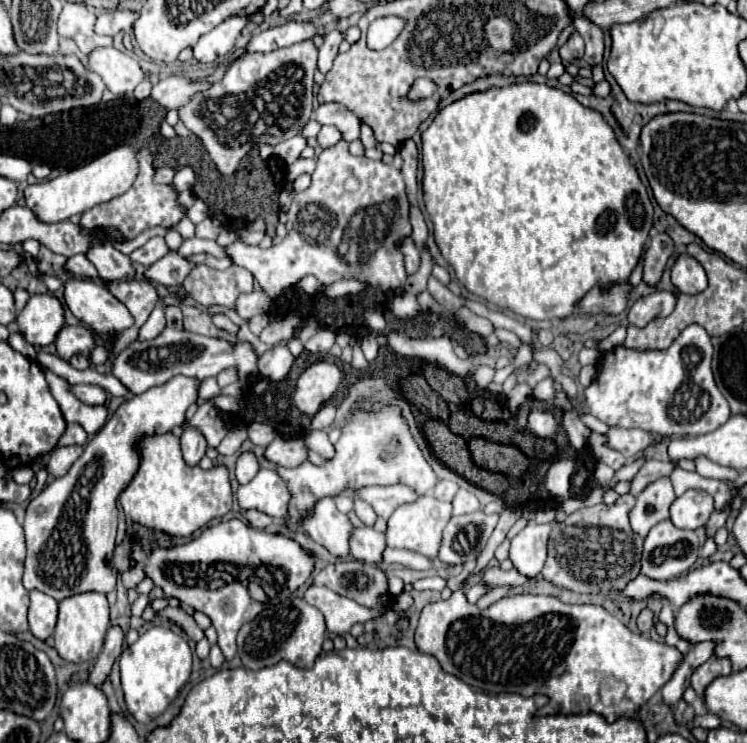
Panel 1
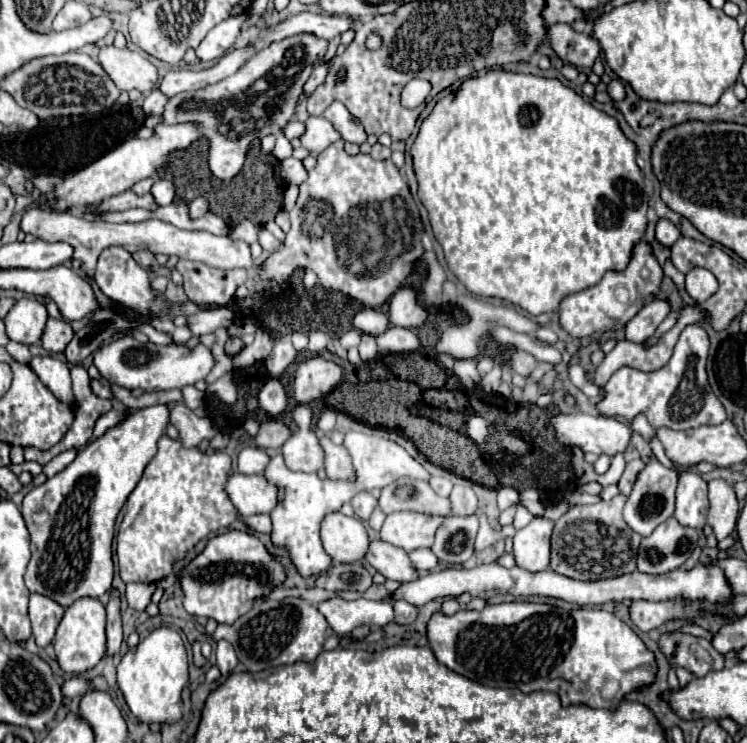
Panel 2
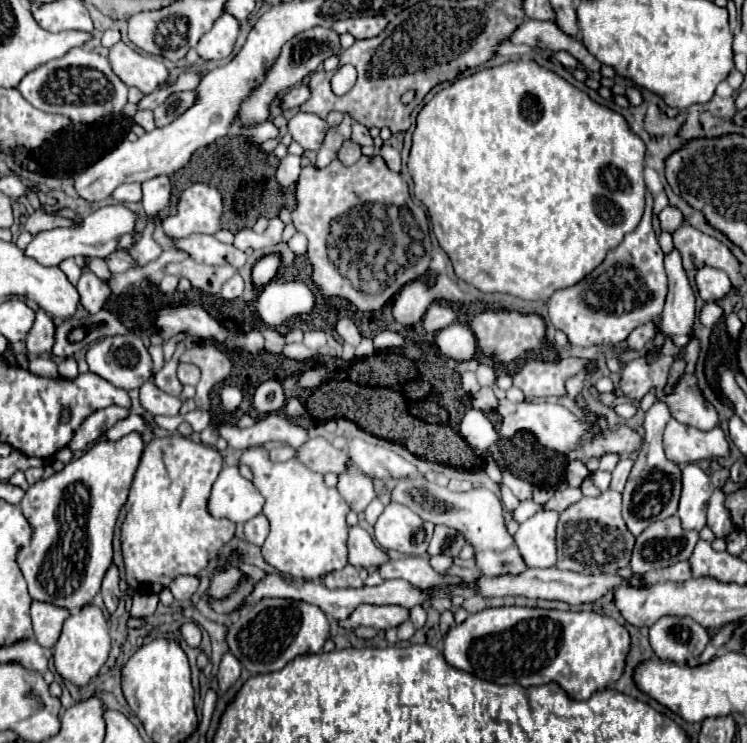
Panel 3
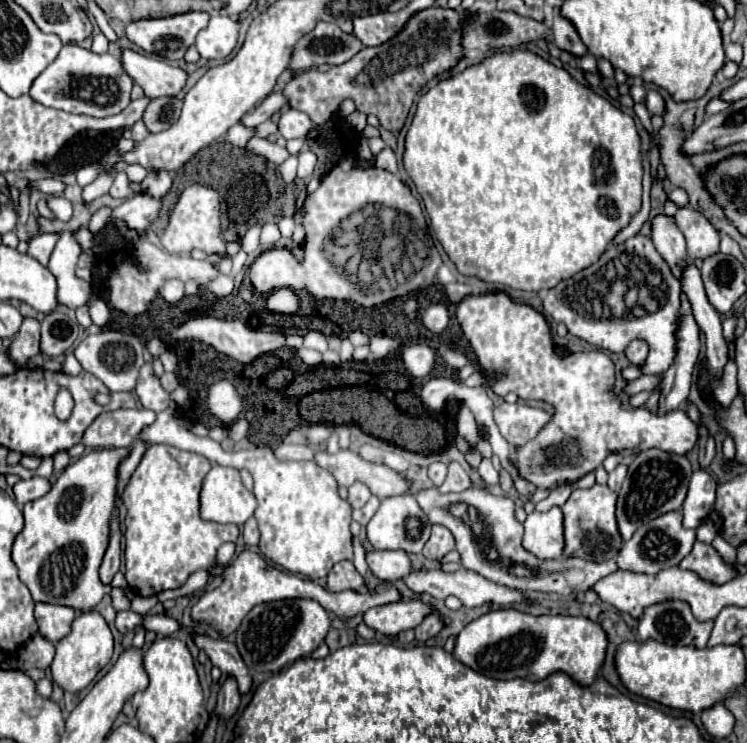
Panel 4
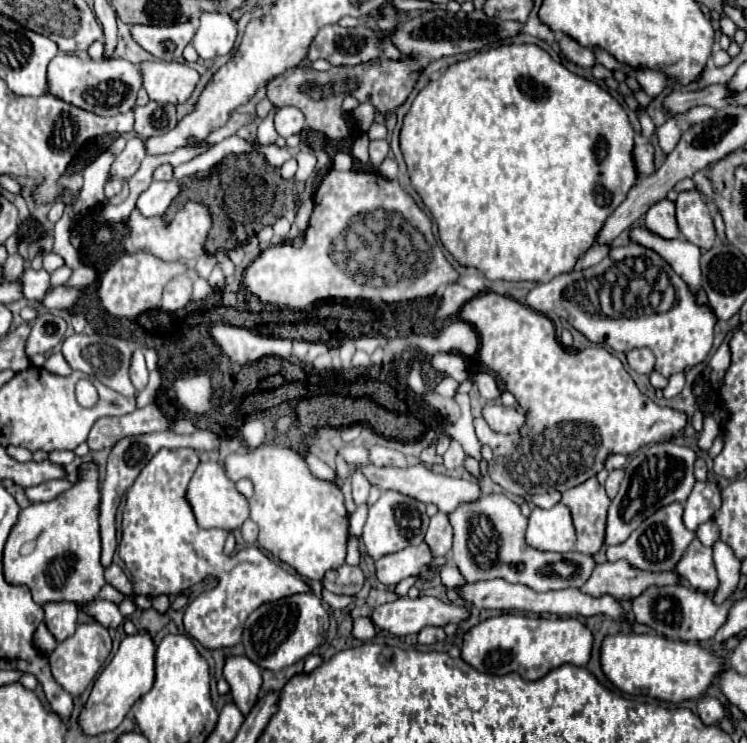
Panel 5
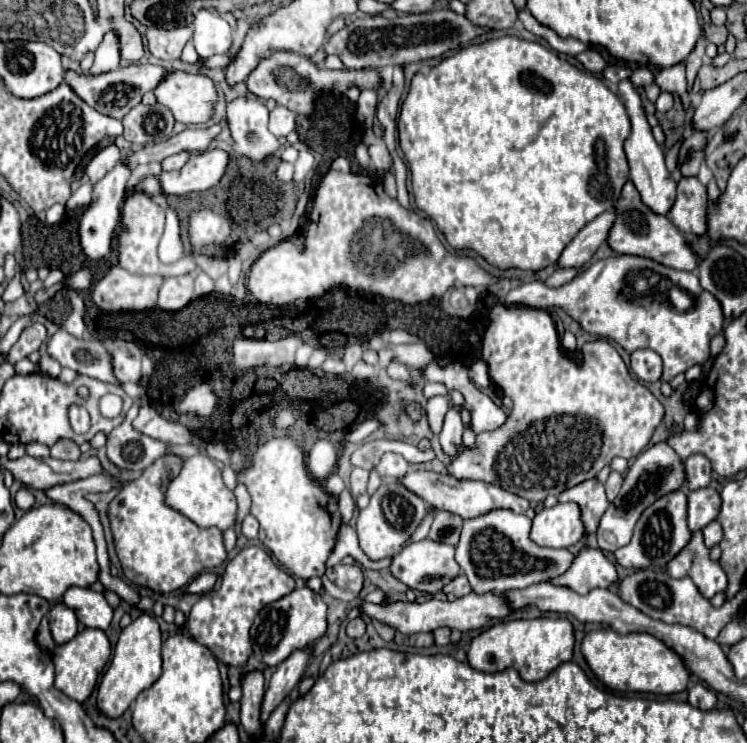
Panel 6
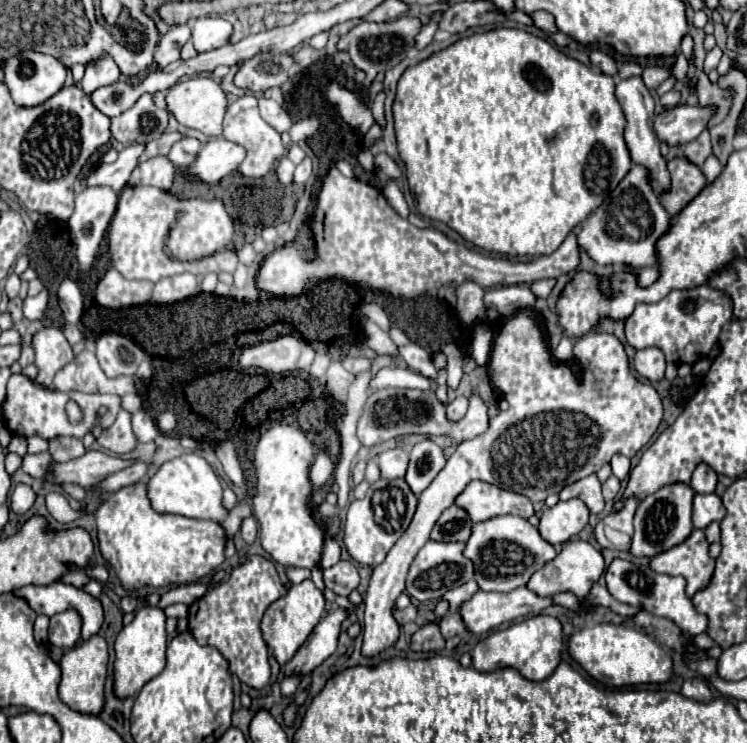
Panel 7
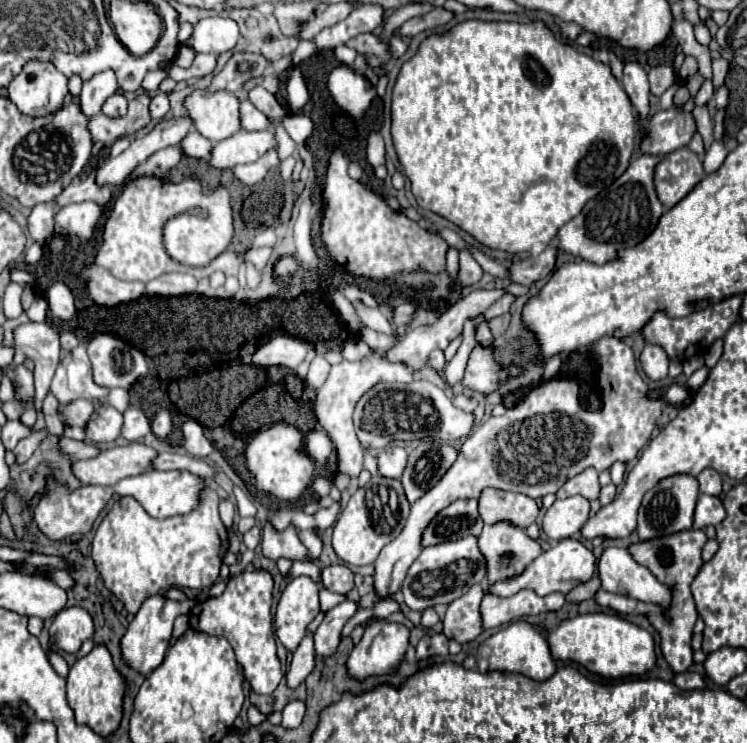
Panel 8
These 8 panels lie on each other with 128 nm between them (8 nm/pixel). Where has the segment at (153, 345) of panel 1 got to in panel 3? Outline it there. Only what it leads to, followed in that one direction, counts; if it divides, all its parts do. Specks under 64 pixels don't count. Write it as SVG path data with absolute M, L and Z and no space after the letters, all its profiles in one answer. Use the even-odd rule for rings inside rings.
M126 334L126 336L112 336L112 338L104 338L96 344L92 344L86 350L86 362L90 366L90 372L102 376L104 380L112 382L118 388L124 390L134 390L140 388L144 382L148 382L148 378L152 378L152 360L150 354L146 350L146 346L142 344L142 340L134 334ZM180 364L178 366L178 380L182 384L192 384L196 386L200 380L200 368L194 364Z

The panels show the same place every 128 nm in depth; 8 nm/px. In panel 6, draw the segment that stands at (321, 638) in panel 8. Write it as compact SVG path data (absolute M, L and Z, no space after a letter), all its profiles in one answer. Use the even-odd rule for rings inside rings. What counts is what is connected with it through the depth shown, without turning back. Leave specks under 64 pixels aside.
M298 650L294 654L290 654L272 674L270 684L264 692L264 700L262 700L262 712L260 712L260 722L264 724L268 720L268 716L272 714L272 710L292 692L292 688L298 684L298 680L302 678L306 666L308 666L308 658L310 658L310 650Z

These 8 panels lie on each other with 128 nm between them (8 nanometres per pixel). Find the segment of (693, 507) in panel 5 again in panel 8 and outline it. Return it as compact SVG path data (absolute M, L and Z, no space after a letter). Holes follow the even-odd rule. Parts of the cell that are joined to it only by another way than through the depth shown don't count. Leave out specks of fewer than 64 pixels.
M700 494L698 496L698 504L696 504L696 512L694 512L694 528L706 528L710 524L720 524L726 516L724 504L720 498L708 496L708 494Z

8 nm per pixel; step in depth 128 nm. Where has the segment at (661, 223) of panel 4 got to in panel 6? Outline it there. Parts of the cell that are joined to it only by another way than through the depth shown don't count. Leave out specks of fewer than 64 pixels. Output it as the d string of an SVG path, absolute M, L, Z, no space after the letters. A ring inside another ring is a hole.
M622 80L618 84L618 92L620 96L626 100L626 108L630 114L630 122L632 122L632 134L624 144L626 156L628 156L628 164L630 164L630 180L636 186L636 190L640 192L642 202L654 212L654 214L668 214L668 210L672 208L672 202L676 198L676 182L668 176L668 168L664 164L664 152L660 148L660 144L654 140L650 126L644 118L644 110L640 104L640 94L636 92L636 88L630 84L630 80Z

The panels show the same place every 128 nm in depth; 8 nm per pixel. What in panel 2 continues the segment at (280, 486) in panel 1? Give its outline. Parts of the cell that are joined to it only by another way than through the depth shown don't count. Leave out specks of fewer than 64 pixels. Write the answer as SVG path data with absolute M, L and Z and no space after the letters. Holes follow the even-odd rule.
M234 472L228 478L226 492L228 492L232 504L236 506L236 510L240 512L240 516L246 518L250 514L262 514L262 512L270 514L272 506L276 506L278 488L272 486L272 482L268 482L264 478L264 474L242 476L242 474Z

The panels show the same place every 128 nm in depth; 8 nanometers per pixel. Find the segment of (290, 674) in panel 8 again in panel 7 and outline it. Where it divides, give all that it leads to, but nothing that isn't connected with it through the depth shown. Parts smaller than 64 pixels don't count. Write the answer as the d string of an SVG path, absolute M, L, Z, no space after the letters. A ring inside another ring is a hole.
M288 676L288 678L284 678L284 680L282 680L282 684L280 684L282 696L284 696L284 698L290 698L290 696L294 696L294 692L296 692L296 686L300 684L300 680L302 680L302 678L298 678L298 676Z

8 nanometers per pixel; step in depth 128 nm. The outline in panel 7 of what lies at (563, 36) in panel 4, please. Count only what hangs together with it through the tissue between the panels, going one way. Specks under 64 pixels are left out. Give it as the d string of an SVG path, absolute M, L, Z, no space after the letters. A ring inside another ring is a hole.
M594 50L594 52L590 52L590 62L592 62L592 66L600 68L604 74L612 76L614 80L618 80L618 68L616 68L616 62L614 62L608 54L604 54L604 52L600 52L600 50Z

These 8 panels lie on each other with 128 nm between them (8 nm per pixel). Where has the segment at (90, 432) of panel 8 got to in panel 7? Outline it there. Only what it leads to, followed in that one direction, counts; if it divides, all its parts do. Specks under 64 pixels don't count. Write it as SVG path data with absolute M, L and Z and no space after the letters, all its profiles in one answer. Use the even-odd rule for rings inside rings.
M122 410L118 414L116 422L108 430L104 430L96 442L114 454L120 454L120 456L134 452L138 442L136 442L136 434L132 434L130 418L132 418L132 414Z

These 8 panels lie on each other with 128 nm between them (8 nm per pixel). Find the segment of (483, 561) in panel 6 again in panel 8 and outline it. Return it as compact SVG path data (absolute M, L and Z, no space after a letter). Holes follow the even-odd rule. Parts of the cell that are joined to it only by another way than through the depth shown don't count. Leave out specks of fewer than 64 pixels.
M512 522L484 524L482 534L478 536L478 546L488 562L488 582L504 582L504 578L516 578L516 574L522 574L528 568L528 562L534 562L542 554L540 542L530 538L524 528L512 526Z

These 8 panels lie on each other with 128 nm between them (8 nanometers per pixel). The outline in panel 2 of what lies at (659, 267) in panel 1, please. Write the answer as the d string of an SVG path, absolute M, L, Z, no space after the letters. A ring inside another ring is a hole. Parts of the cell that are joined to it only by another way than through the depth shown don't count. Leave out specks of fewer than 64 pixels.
M658 220L656 224L656 242L670 248L672 242L676 242L680 238L680 230L670 222L670 220Z

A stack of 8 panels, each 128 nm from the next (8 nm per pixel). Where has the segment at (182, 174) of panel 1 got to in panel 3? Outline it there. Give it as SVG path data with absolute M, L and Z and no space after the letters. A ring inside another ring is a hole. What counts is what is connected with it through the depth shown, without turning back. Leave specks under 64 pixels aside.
M156 176L150 178L142 184L144 190L144 198L142 198L142 206L146 210L146 214L158 214L160 210L164 210L170 202L170 180L168 176Z

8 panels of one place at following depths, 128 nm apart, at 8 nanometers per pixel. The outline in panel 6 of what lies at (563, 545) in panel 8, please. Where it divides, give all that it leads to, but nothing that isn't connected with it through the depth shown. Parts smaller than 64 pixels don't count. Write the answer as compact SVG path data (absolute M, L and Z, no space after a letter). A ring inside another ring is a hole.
M586 548L582 550L570 570L558 578L552 580L554 584L568 586L578 594L588 594L594 588L610 588L618 582L616 564L602 554L602 550Z

